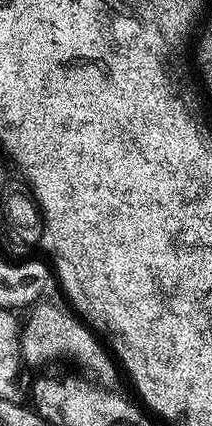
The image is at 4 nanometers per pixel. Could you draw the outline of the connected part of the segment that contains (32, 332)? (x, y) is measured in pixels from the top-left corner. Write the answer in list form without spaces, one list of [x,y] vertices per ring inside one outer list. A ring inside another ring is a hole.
[[[39,300],[29,307],[27,314],[30,315],[27,316],[26,322],[24,318],[21,323],[18,336],[21,361],[25,365],[27,362],[30,366],[42,366],[52,358],[71,358],[72,361],[86,366],[88,373],[95,374],[99,378],[96,378],[97,381],[103,387],[113,387],[118,374],[120,378],[120,370],[111,351],[100,341],[99,335],[77,313],[71,312],[65,305],[57,306],[54,302],[46,301]]]

